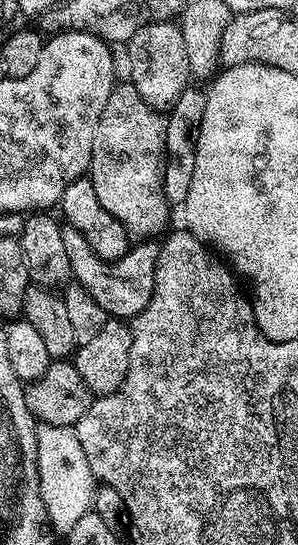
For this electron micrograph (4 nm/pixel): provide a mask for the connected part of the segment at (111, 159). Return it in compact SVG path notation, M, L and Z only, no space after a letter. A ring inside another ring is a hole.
M132 83L124 84L114 84L111 95L107 95L107 107L103 107L99 127L95 131L95 147L91 151L91 163L87 176L95 187L95 195L99 203L103 203L103 208L111 211L111 215L115 215L119 223L123 223L130 238L157 239L170 228L168 225L171 206L163 191L166 114L151 108L143 99L143 95L135 91Z

